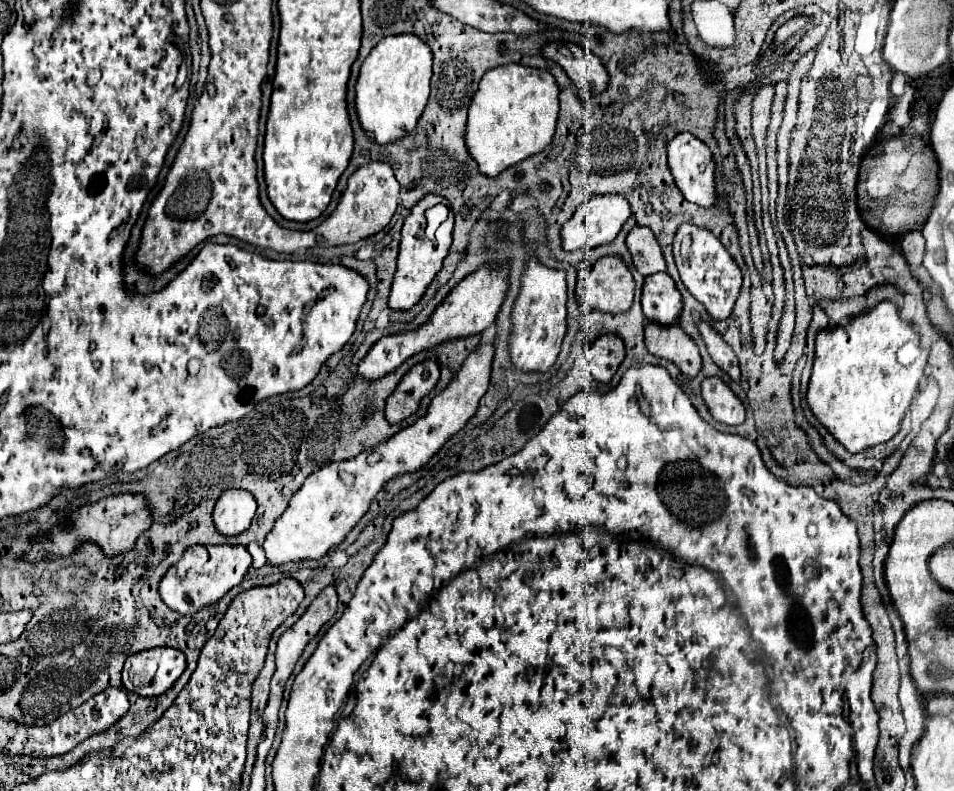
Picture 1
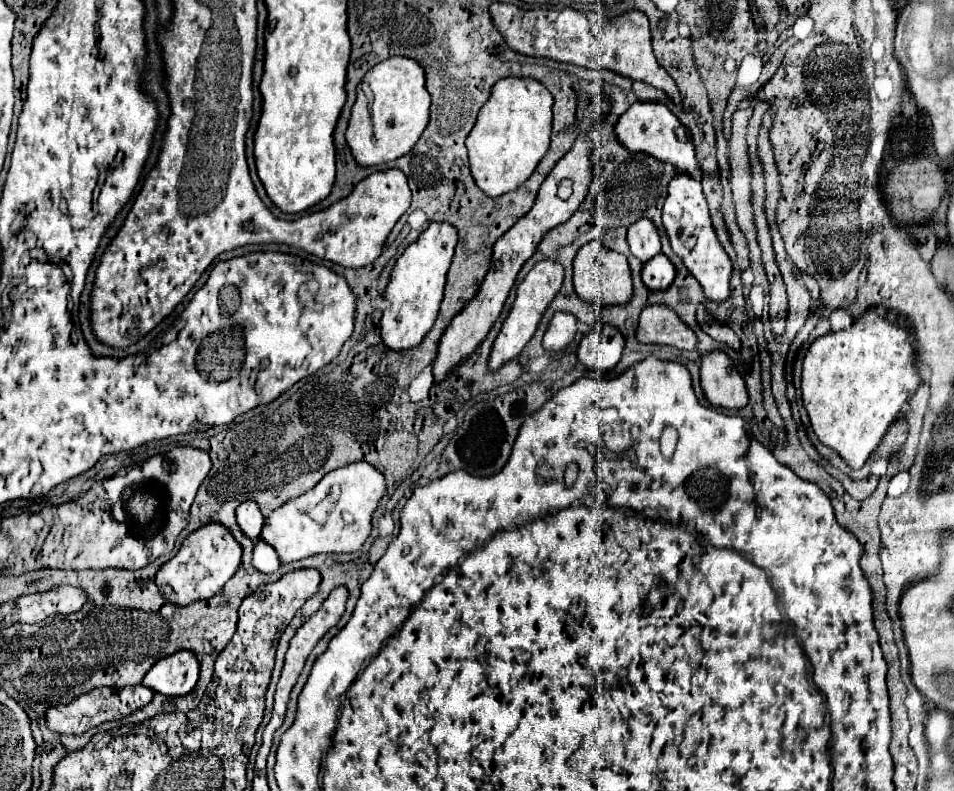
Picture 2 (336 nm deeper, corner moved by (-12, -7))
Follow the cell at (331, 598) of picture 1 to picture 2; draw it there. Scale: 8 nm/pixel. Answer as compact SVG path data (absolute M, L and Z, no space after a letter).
M337 587L337 589L333 589L333 591L329 593L329 597L325 599L325 603L321 605L321 609L319 609L307 623L303 623L303 625L297 629L295 637L291 639L289 651L287 651L287 655L285 655L285 667L283 667L283 671L281 671L281 679L279 679L277 691L275 691L273 715L271 715L271 721L267 723L267 727L265 727L265 731L263 731L263 745L273 745L273 733L283 725L283 719L285 719L285 711L287 711L287 703L289 703L289 693L291 693L291 689L293 689L293 685L295 685L295 681L297 681L297 677L299 677L299 673L301 673L301 669L303 669L303 665L305 665L309 653L311 653L313 647L317 645L317 641L341 619L343 611L345 611L347 597L349 597L347 587Z

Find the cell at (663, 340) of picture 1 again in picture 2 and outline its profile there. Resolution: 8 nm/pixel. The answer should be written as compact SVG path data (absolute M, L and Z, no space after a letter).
M647 305L643 309L639 327L637 327L637 341L641 343L657 343L657 345L673 345L677 349L695 349L697 337L683 321L679 321L673 309L663 305Z

